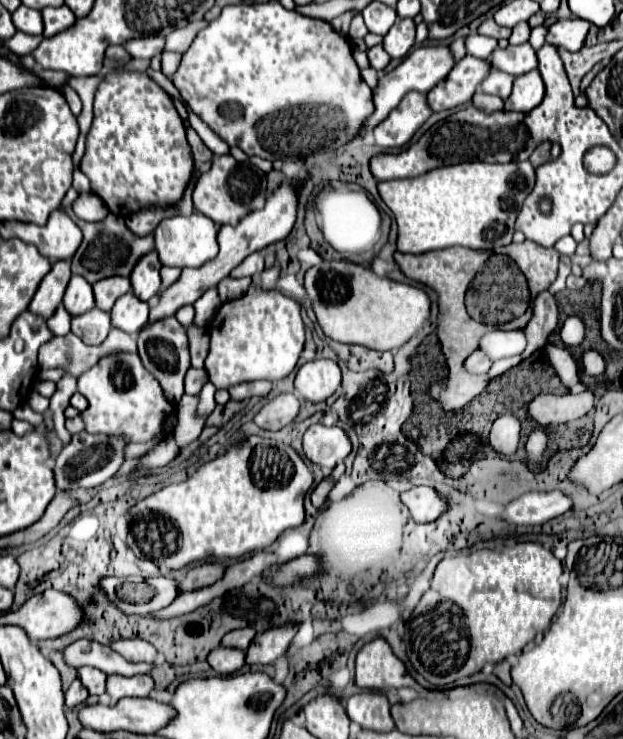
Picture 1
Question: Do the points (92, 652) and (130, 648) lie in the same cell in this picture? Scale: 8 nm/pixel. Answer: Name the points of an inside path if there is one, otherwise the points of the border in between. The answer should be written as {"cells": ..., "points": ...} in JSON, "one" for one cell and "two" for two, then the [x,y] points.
{"cells":"two","points":[[111,646],[116,653],[123,655],[126,661],[149,663],[152,665]]}

